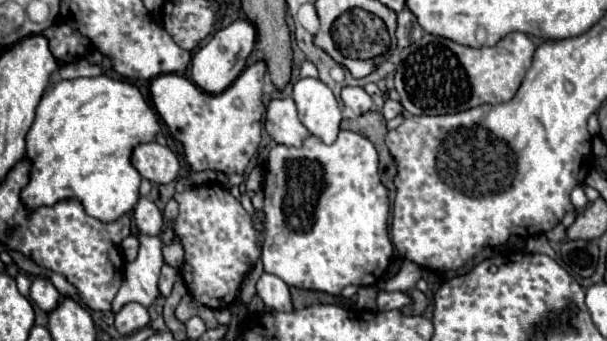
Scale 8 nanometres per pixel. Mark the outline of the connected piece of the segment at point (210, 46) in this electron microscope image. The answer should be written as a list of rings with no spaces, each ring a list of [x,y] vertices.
[[[235,21],[235,23],[219,29],[193,55],[193,63],[191,63],[193,83],[197,87],[201,87],[203,91],[207,91],[207,93],[225,91],[239,77],[239,73],[243,71],[249,53],[253,51],[253,45],[255,45],[255,29],[249,21]]]

